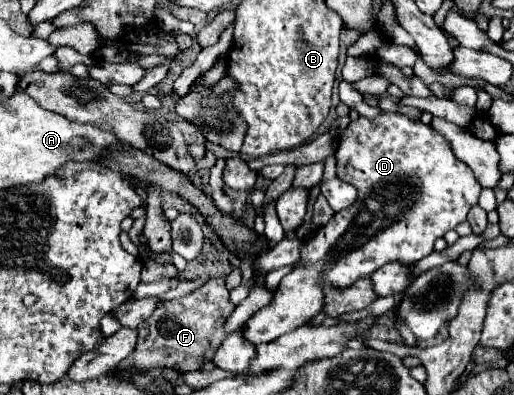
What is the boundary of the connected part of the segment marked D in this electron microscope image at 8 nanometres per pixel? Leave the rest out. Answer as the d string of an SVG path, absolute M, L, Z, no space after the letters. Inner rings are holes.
M388 112L386 116L378 118L360 116L358 120L350 122L346 132L340 136L336 160L338 178L358 188L358 202L342 212L336 212L334 218L326 226L318 228L310 240L302 240L302 256L298 264L294 264L292 272L282 278L272 302L246 322L246 338L252 344L272 342L318 316L326 304L324 286L330 286L332 290L346 290L360 278L372 276L388 262L414 264L432 254L436 238L442 238L448 230L454 230L466 220L468 210L478 204L482 190L470 172L470 166L456 160L450 144L438 132L434 132L432 126L414 122L398 112Z

